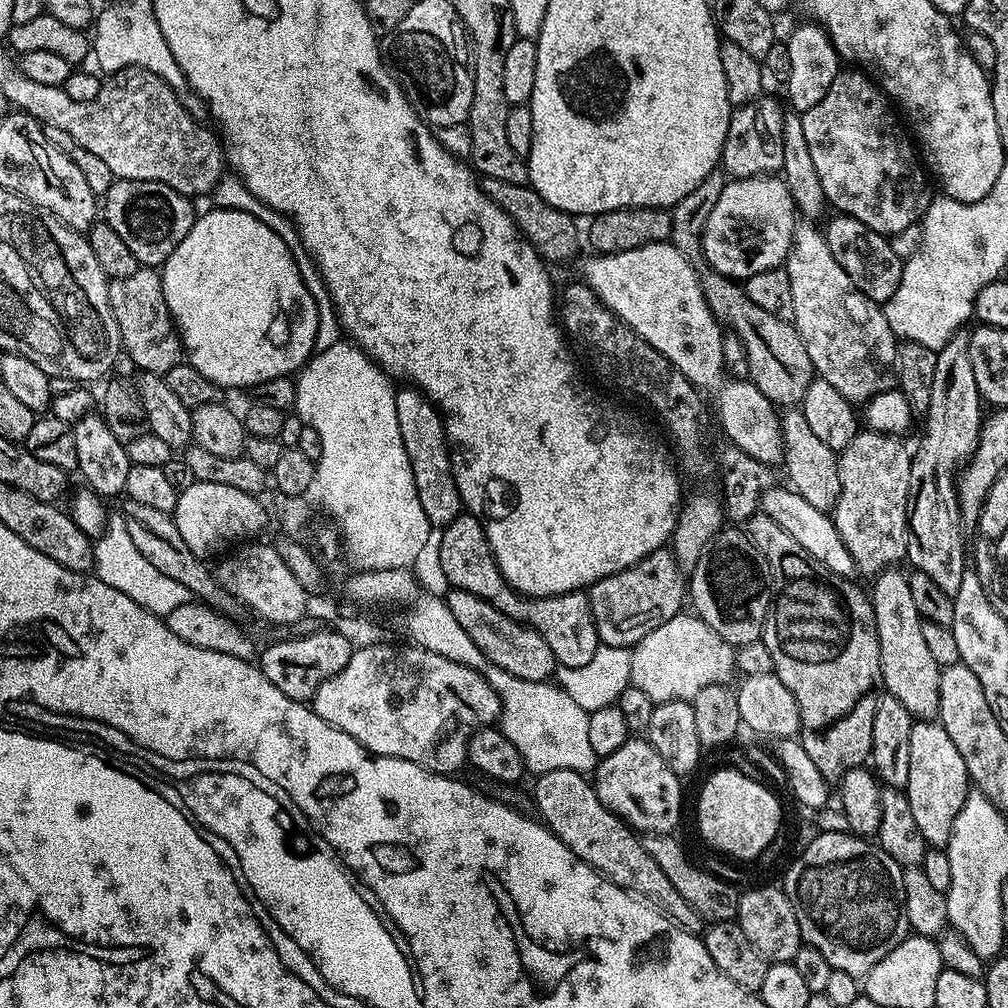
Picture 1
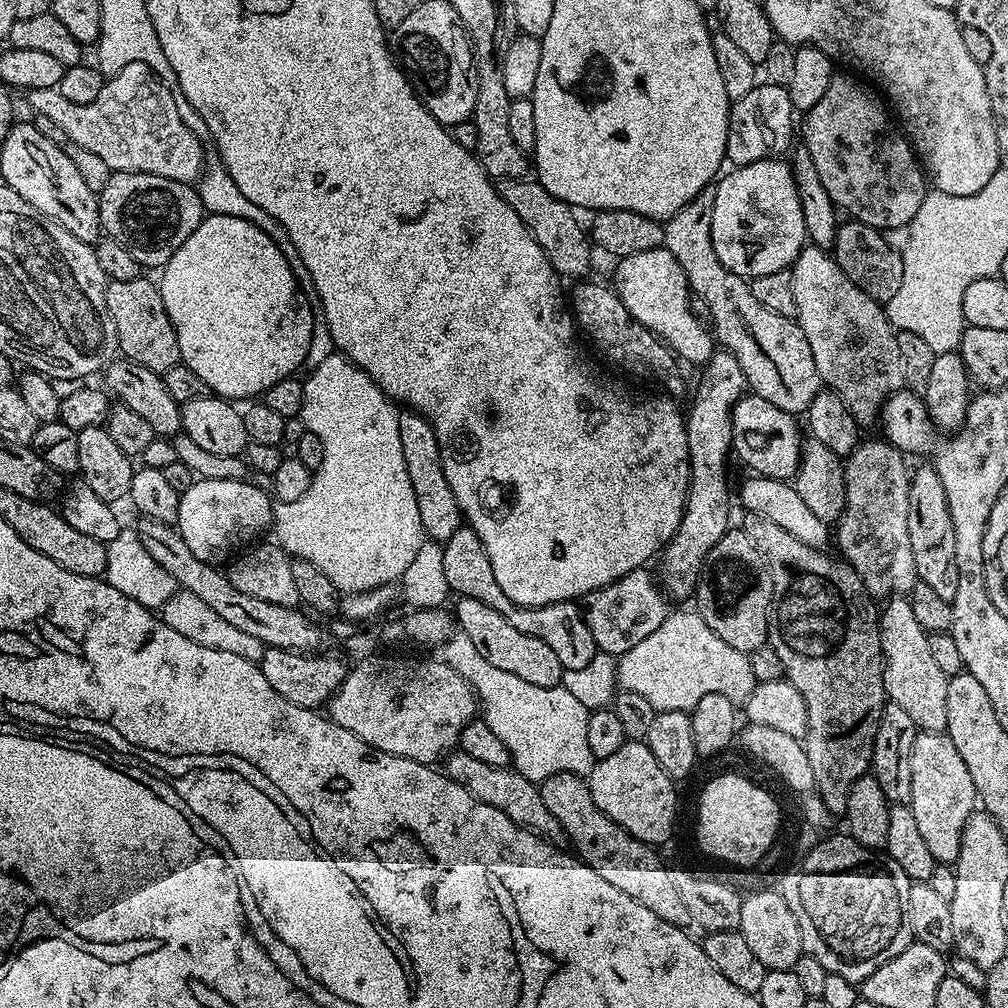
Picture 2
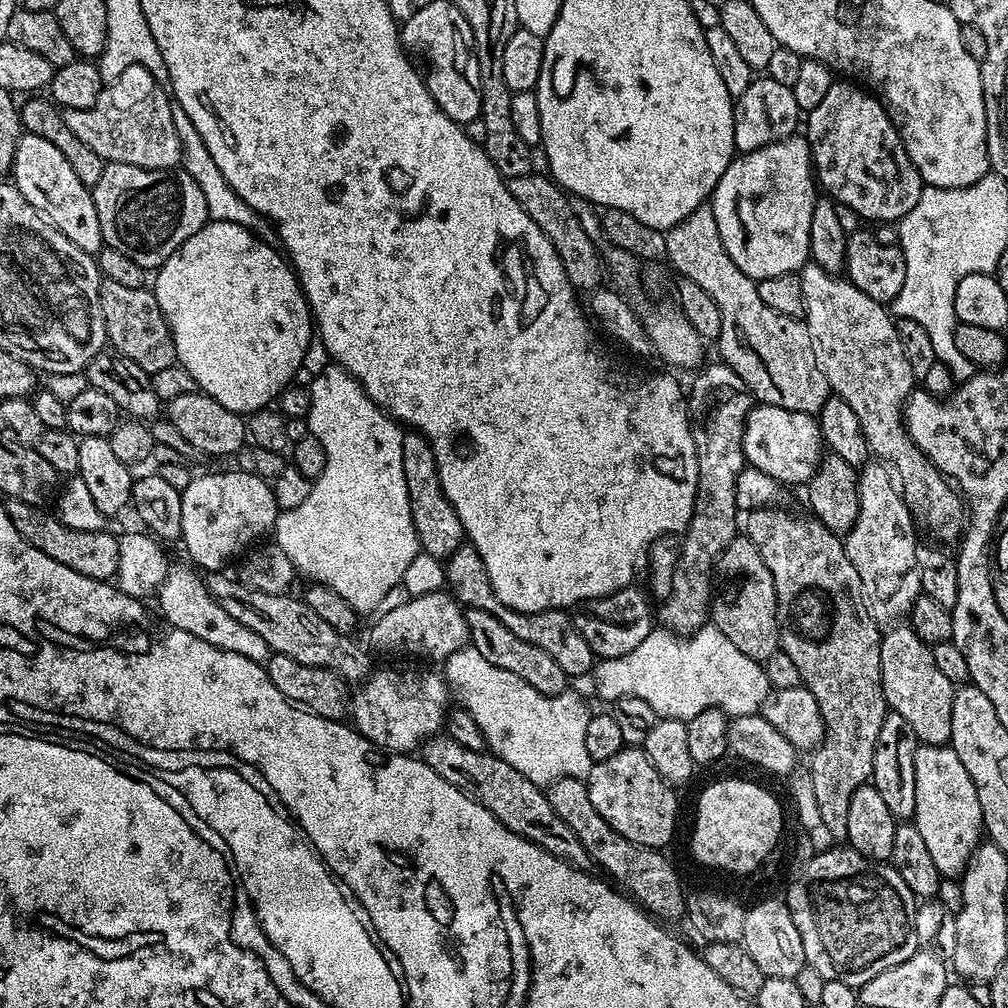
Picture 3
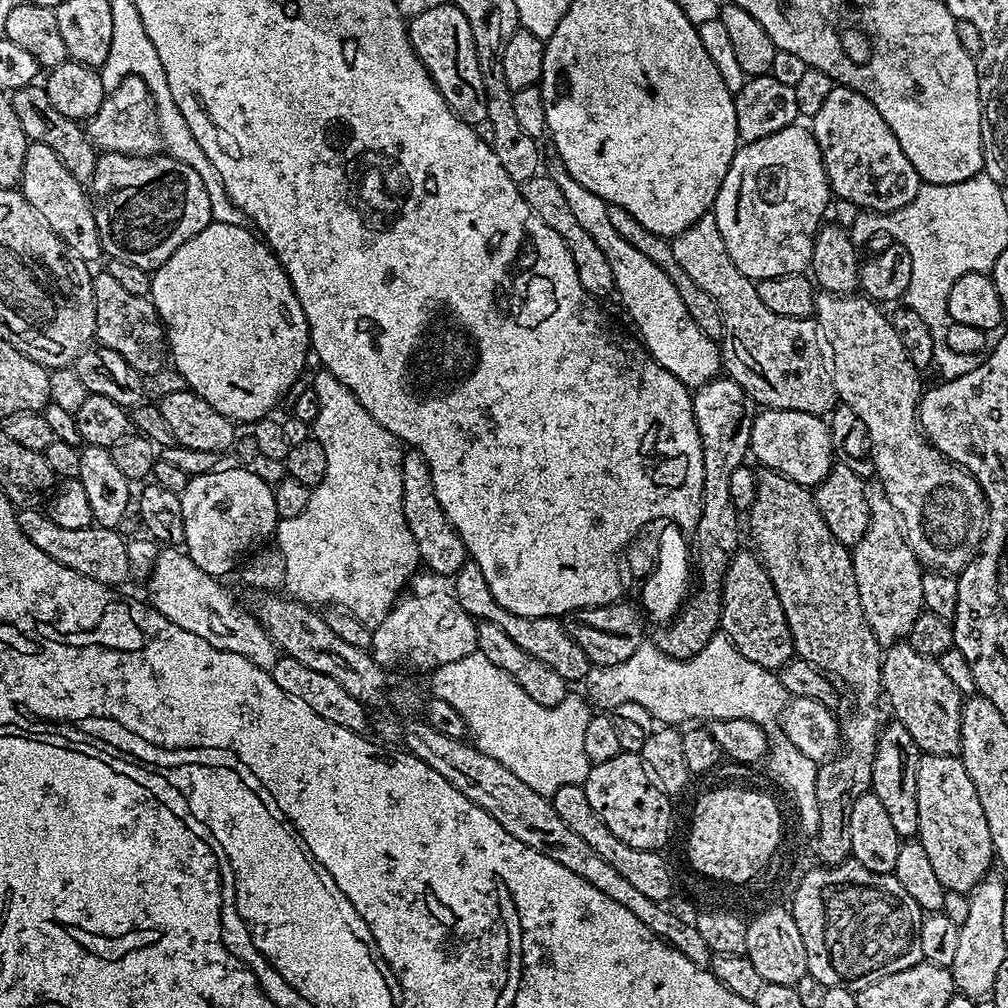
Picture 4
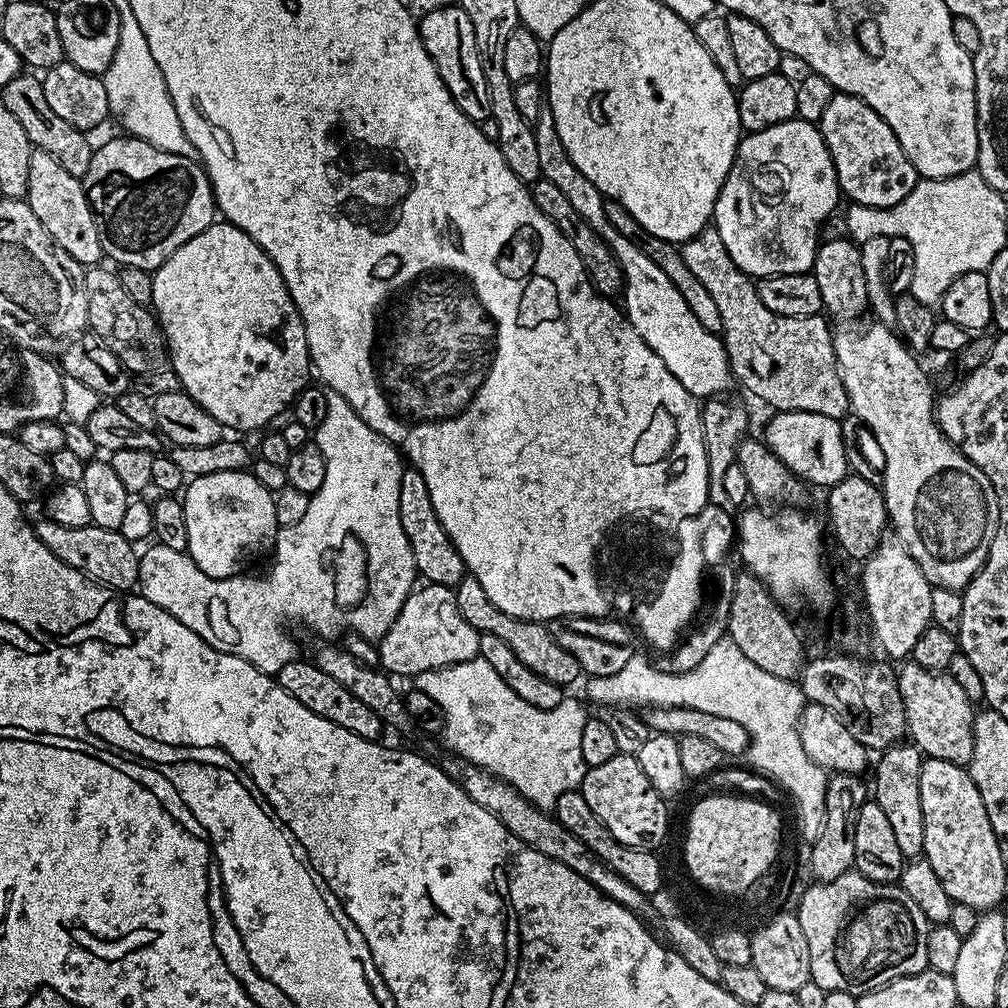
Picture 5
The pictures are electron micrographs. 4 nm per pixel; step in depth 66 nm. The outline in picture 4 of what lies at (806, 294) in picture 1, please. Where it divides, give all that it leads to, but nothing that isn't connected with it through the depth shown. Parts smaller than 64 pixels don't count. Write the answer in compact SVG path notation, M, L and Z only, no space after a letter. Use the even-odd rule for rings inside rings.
M821 291L816 298L814 319L816 321L816 333L818 334L818 346L822 354L822 362L830 374L830 382L834 382L834 390L836 391L839 403L850 406L850 410L854 410L854 414L858 414L858 418L862 418L862 422L870 434L872 457L876 462L875 475L877 477L881 476L881 478L885 480L882 484L884 493L890 498L894 510L900 516L900 520L904 524L904 537L908 539L910 550L914 550L917 560L920 561L925 569L958 574L974 557L976 557L977 552L980 551L980 543L984 540L984 535L988 529L988 503L984 497L982 486L978 481L976 481L962 465L954 463L950 458L946 458L933 444L929 444L927 436L925 436L923 430L920 429L920 397L922 395L922 383L920 384L921 373L910 362L910 358L902 346L902 341L898 339L898 334L894 334L894 326L892 325L891 319L889 319L885 313L883 316L880 312L883 312L881 305L865 298L863 295L849 294L846 296L834 296L830 292Z

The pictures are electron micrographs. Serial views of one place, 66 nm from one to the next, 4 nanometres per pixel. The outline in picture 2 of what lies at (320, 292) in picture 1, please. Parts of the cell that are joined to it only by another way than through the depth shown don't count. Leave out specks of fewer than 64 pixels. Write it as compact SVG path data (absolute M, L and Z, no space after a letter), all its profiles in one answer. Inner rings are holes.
M212 162L205 163L204 171L200 173L198 191L205 213L213 216L242 218L246 222L258 226L258 230L265 232L280 247L282 250L282 258L286 258L286 262L292 267L292 273L296 276L296 282L300 286L300 291L307 297L311 306L313 315L312 332L310 336L310 347L307 351L307 358L304 364L310 370L317 368L326 358L335 353L336 347L333 339L330 338L329 327L326 326L325 318L321 310L321 302L317 294L317 288L310 278L310 270L306 270L306 266L302 266L302 258L298 258L298 250L294 250L294 242L290 242L290 234L286 234L284 227L274 218L270 218L270 214L266 214L266 210L262 210L262 206L254 206L254 202L250 202L250 198L246 198L246 194L242 194L242 190L238 190L237 184L234 183L234 178L230 178L230 174L224 169L223 164L219 162L213 162L213 164Z

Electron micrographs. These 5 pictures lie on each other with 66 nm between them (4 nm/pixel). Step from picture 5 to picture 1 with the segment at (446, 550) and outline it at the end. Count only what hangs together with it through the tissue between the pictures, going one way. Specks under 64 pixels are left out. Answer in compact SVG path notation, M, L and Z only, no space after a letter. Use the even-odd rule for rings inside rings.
M411 386L397 391L396 409L398 430L402 430L402 446L406 446L406 458L410 458L410 470L414 474L414 490L418 490L418 502L422 502L422 510L426 510L429 525L443 526L454 522L454 518L462 515L462 505L454 482L440 409L419 388Z

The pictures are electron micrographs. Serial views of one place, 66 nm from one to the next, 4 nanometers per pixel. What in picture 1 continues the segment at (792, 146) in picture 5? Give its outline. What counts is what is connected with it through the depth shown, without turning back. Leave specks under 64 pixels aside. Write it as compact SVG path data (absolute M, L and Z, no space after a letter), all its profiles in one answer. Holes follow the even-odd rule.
M779 175L741 176L729 179L718 197L714 211L710 213L710 218L706 218L702 238L703 259L705 261L708 259L707 267L713 272L731 276L737 282L749 280L754 274L762 274L762 270L781 267L787 261L797 223L797 206Z

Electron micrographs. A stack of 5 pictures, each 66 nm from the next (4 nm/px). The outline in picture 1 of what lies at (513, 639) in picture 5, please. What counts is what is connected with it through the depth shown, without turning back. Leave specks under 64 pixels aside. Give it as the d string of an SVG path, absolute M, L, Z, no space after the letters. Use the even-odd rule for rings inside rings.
M462 514L454 518L454 522L443 525L442 529L444 532L439 557L449 586L478 594L478 598L502 610L506 618L514 618L514 622L522 622L542 634L542 638L546 638L546 646L554 650L554 658L561 668L586 666L586 662L594 658L602 645L594 626L594 614L590 610L587 591L567 592L557 596L523 596L521 592L515 592L500 573L477 516Z

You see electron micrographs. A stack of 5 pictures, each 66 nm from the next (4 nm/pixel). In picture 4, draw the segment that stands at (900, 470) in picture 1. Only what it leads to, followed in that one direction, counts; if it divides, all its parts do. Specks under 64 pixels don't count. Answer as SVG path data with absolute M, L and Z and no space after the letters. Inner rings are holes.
M883 487L868 488L868 505L870 506L870 526L866 526L866 534L862 534L860 541L851 549L854 582L858 582L858 598L866 614L866 622L870 630L874 630L874 638L878 638L882 646L891 646L907 638L914 626L914 620L918 618L920 612L925 611L922 598L924 572L914 550L910 550L908 539L904 537L904 524L894 510L890 498L884 493Z

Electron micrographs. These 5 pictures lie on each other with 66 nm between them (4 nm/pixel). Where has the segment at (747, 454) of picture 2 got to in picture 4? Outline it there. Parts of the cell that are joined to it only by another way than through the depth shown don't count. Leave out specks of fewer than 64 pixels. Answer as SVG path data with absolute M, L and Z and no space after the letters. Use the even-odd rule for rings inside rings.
M764 408L757 411L754 426L750 434L752 443L750 452L769 472L780 472L786 478L815 489L830 474L834 463L832 451L832 429L829 421L822 416L782 410L781 408Z

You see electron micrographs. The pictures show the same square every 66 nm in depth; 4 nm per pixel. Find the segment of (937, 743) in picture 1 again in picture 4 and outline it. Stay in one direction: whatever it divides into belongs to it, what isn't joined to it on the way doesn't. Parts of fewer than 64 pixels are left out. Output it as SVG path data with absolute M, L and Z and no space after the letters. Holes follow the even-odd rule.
M942 754L921 755L918 762L918 839L920 845L930 857L934 871L938 873L938 882L950 892L971 893L979 886L981 880L989 875L991 864L994 864L990 826L986 826L986 814L982 814L982 802L978 802L978 790L966 774L966 766L959 756Z

